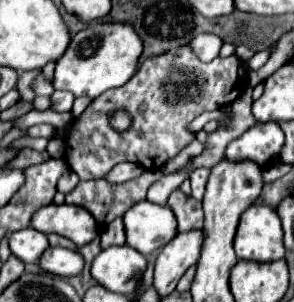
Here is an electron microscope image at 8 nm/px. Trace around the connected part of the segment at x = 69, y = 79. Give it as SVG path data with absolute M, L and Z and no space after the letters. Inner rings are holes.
M90 23L90 27L72 37L68 51L56 63L54 89L70 91L74 97L88 95L96 99L108 89L126 85L136 75L142 49L142 39L130 23Z

